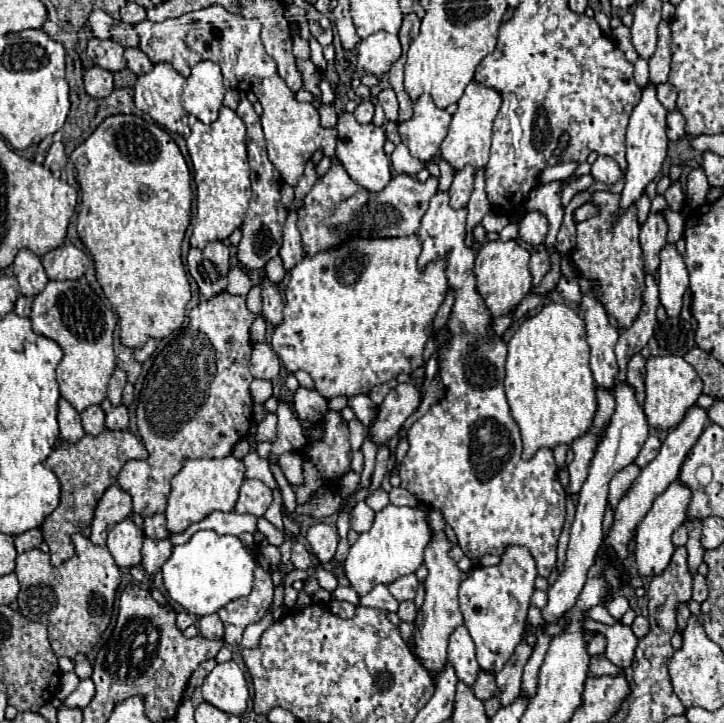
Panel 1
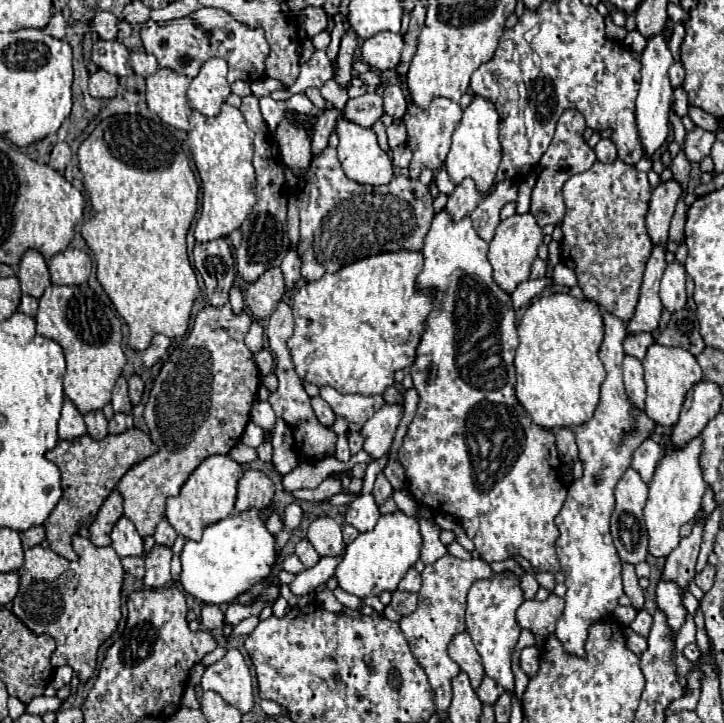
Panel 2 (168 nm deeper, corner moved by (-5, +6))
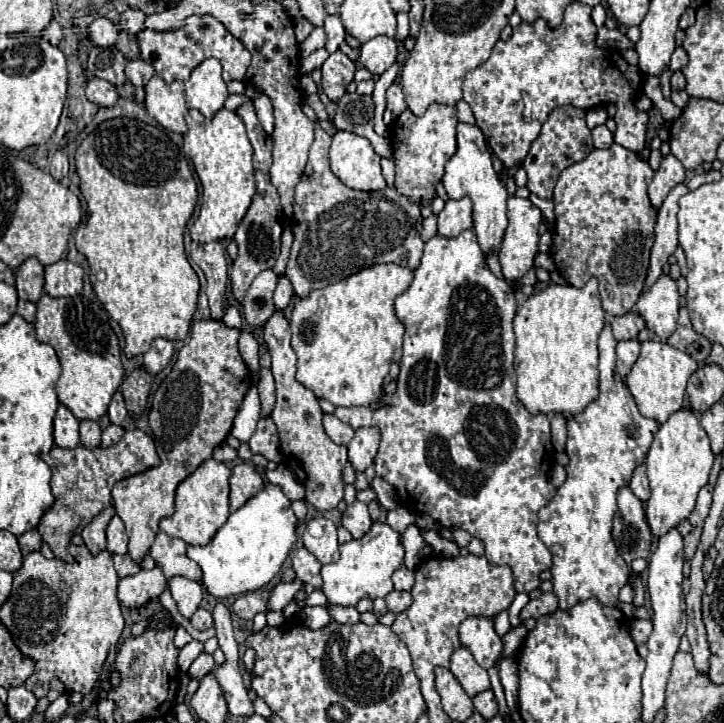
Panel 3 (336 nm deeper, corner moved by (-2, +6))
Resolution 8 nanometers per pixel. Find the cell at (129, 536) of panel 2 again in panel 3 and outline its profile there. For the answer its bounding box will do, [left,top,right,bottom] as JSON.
[107,516,127,554]

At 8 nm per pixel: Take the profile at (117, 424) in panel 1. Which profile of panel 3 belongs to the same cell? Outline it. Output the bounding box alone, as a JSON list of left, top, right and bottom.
[101,424,123,446]

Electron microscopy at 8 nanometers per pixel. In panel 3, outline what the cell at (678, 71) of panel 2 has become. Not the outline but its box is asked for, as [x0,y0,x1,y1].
[669,48,687,72]

